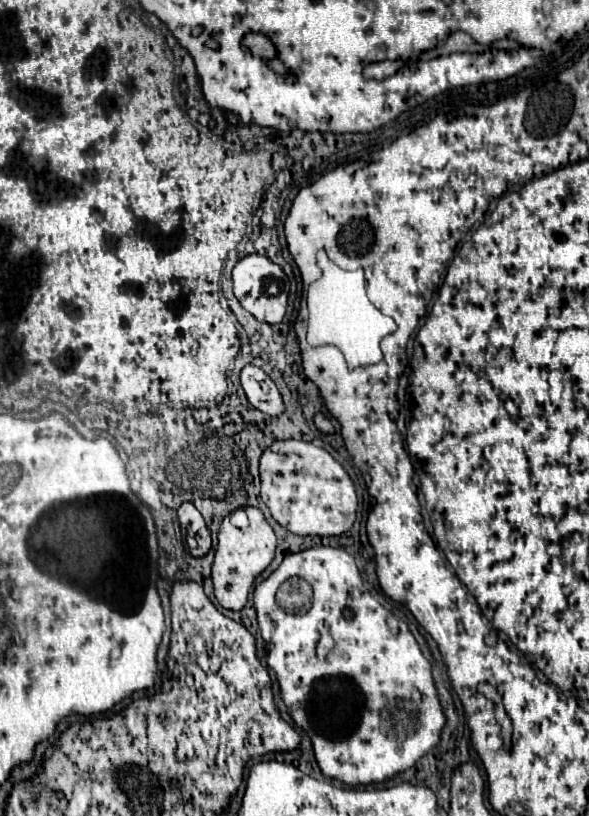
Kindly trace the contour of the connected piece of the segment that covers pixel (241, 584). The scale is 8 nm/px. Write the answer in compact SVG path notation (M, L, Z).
M247 506L245 508L249 516L247 528L235 528L229 522L229 516L223 518L219 528L219 544L215 550L215 562L213 562L213 584L215 584L215 598L223 608L229 610L241 610L247 604L249 590L255 582L255 578L271 564L275 556L275 532L265 520L263 512L259 508Z

